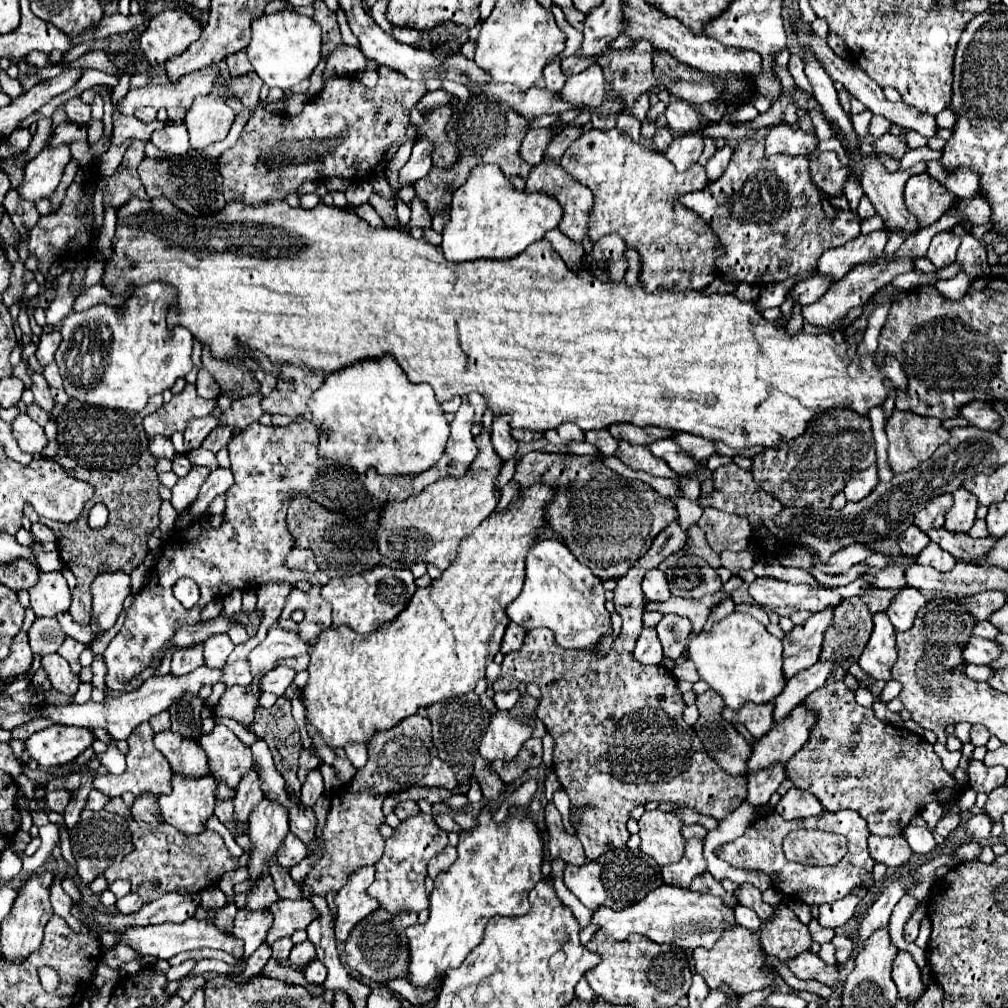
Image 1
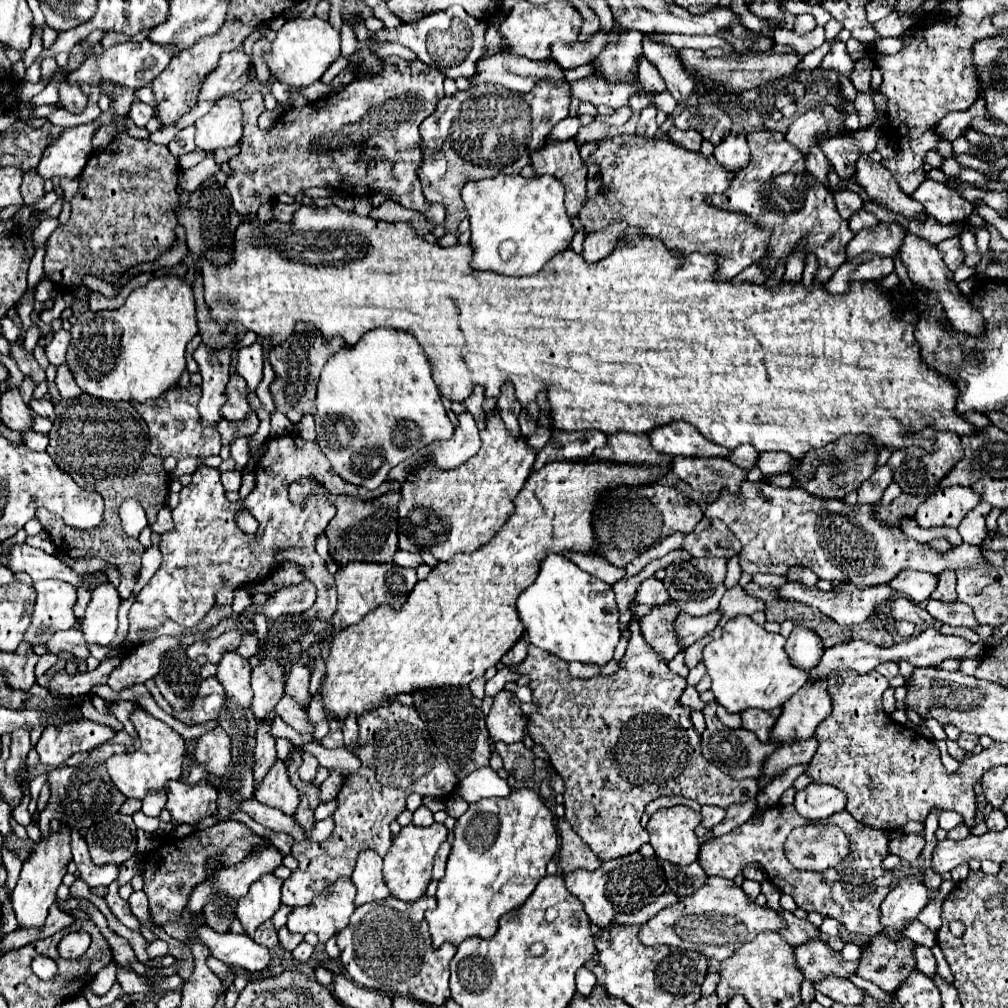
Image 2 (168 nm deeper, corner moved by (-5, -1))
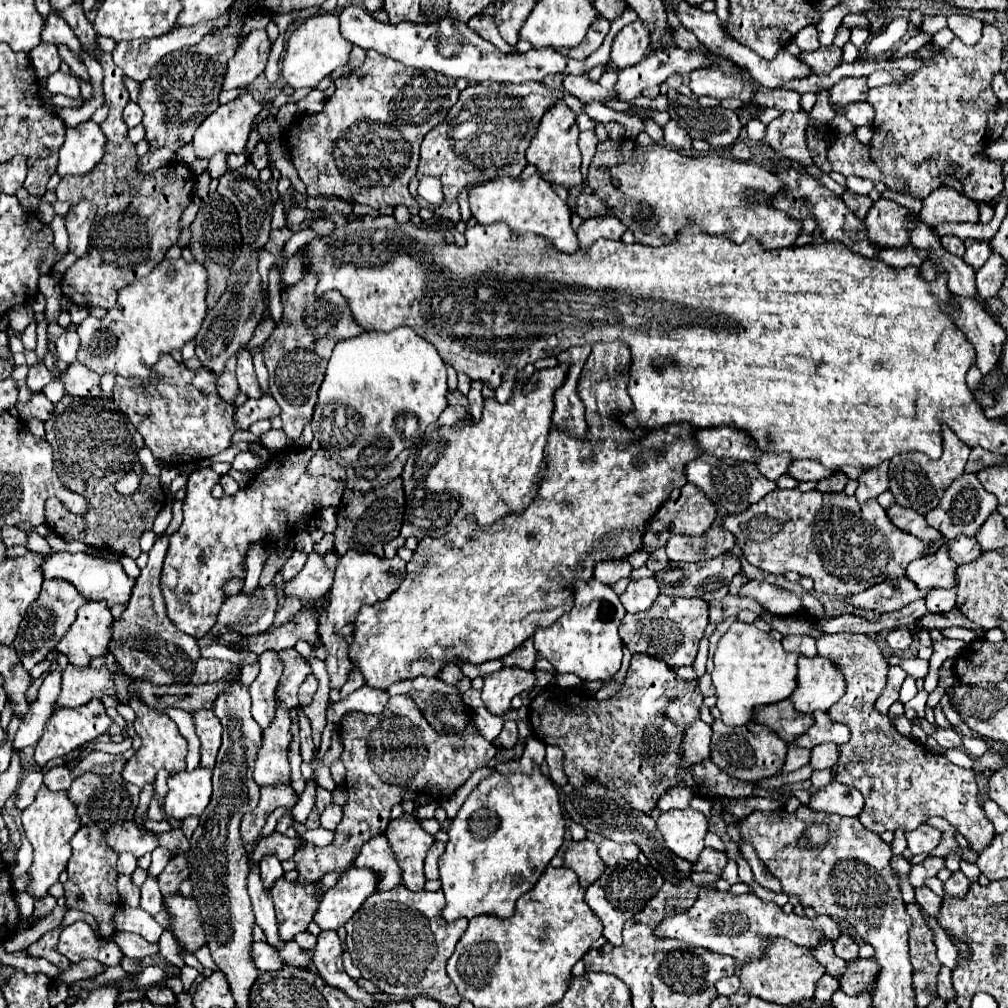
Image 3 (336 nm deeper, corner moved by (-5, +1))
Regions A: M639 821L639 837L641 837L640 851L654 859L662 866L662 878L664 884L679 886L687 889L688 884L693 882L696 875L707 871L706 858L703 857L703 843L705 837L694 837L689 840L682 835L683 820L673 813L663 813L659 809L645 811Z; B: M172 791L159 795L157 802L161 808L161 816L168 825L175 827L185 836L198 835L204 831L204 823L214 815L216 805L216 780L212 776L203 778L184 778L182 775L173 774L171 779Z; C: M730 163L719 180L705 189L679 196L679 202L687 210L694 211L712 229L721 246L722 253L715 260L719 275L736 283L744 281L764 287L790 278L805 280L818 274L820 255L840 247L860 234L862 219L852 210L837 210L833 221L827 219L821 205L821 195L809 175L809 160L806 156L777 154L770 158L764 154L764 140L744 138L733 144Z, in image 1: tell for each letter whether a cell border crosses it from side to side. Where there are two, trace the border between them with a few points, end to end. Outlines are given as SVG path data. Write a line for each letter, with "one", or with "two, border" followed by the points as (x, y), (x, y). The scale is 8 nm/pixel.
A: two, border (686, 840), (680, 859), (662, 866)
B: one
C: one

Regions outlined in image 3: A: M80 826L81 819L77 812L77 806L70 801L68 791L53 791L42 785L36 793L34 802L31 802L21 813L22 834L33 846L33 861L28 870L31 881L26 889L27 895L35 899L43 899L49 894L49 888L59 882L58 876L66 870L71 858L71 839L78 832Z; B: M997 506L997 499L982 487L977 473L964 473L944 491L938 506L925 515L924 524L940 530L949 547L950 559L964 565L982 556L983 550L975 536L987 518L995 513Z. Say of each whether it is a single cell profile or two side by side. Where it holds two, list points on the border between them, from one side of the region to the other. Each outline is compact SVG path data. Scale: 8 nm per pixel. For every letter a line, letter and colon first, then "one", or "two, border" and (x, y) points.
A: one
B: two, border (974, 537), (961, 533), (946, 542)

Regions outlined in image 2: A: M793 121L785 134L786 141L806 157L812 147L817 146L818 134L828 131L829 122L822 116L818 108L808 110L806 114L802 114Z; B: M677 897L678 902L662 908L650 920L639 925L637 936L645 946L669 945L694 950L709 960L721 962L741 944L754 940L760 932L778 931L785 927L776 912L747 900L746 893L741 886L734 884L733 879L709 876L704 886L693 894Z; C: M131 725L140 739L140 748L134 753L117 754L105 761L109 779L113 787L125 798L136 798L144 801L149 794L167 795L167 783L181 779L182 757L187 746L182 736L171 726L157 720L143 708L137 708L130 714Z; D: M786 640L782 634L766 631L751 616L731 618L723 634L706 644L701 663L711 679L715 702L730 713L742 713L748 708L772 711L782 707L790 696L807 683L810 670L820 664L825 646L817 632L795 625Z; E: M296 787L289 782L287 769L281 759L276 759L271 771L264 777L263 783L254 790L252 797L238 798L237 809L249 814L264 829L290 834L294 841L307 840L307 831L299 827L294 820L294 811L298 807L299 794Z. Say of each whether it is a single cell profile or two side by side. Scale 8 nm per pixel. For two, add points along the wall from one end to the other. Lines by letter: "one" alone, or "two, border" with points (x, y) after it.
A: one
B: one
C: one
D: two, border (786, 640), (784, 642), (784, 649), (789, 660), (796, 667), (808, 672)
E: two, border (252, 795), (266, 806), (276, 807), (284, 814), (289, 814), (292, 817)

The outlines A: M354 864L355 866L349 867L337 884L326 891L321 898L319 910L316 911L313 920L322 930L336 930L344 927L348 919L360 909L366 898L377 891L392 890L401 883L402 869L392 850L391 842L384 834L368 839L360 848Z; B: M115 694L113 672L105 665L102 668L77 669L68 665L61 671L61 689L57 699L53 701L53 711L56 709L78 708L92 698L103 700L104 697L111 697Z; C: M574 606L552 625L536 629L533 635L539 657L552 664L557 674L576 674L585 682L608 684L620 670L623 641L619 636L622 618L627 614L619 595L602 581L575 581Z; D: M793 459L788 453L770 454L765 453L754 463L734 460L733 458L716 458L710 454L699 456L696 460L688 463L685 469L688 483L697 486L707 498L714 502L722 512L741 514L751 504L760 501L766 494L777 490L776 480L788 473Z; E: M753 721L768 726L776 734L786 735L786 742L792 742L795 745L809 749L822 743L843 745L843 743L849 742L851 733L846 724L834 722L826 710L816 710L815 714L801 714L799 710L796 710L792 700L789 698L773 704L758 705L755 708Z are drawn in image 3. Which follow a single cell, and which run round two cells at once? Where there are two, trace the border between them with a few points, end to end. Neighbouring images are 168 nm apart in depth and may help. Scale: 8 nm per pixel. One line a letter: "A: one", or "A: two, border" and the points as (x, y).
A: two, border (354, 866), (368, 867), (378, 874), (377, 890)
B: one
C: one
D: two, border (752, 463), (765, 477), (774, 481)
E: two, border (814, 714), (814, 723), (792, 742)

